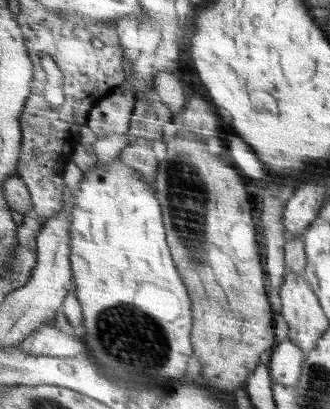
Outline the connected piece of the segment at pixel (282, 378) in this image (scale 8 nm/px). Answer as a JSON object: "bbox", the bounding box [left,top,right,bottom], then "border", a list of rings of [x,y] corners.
{"bbox":[270,341,307,386],"border":[[[293,341],[279,344],[272,356],[270,369],[274,382],[288,386],[298,386],[304,371],[307,354]]]}

